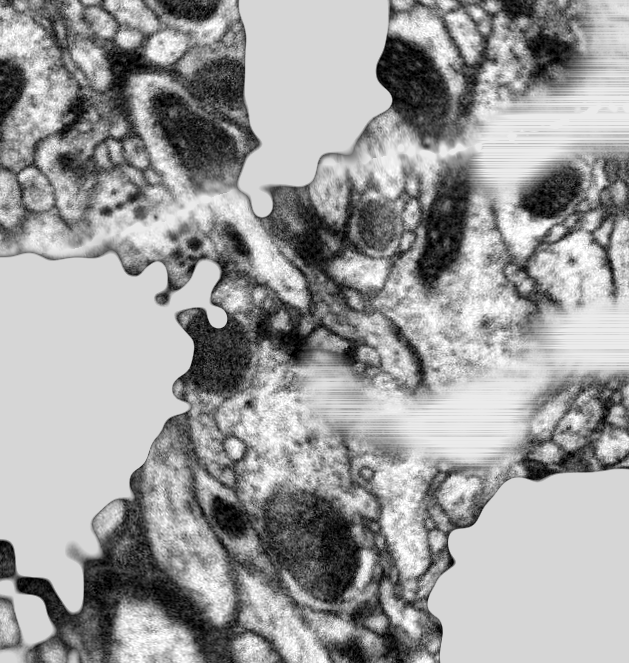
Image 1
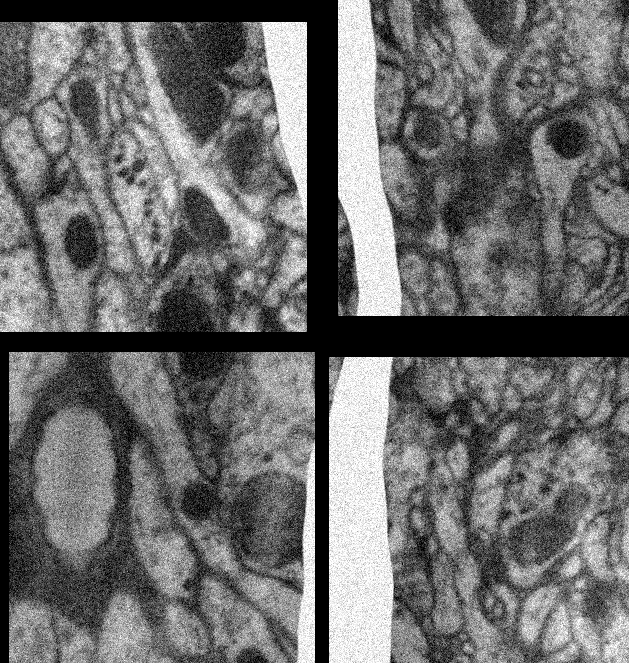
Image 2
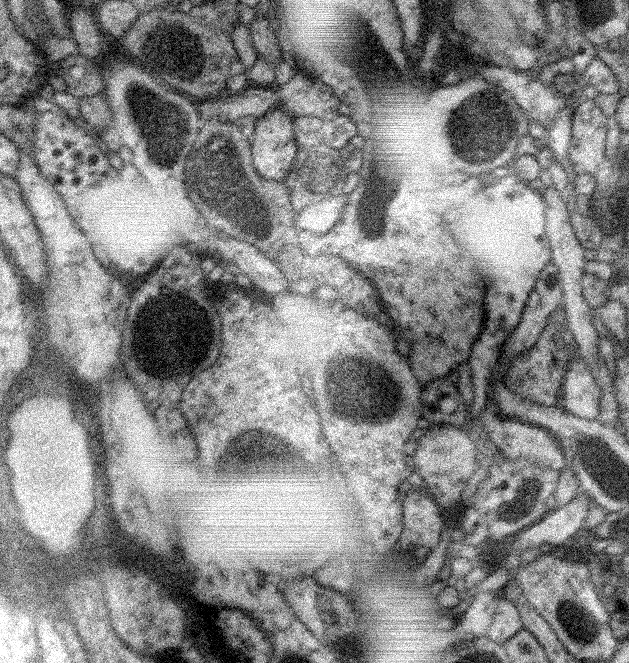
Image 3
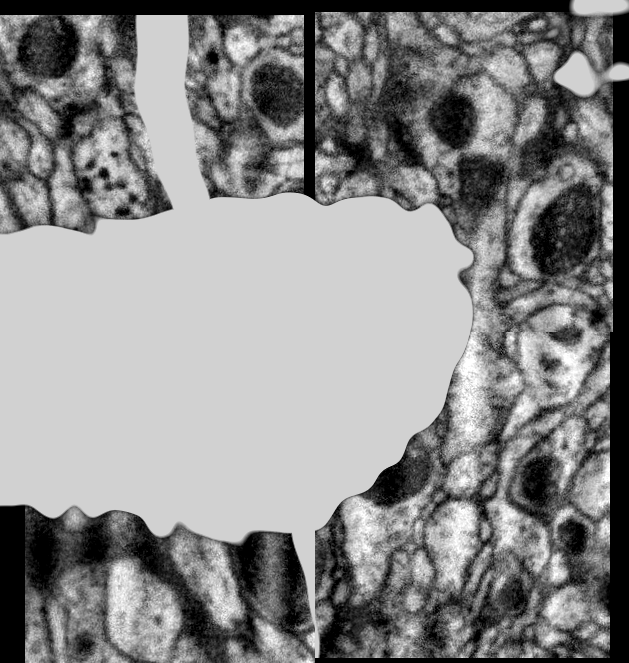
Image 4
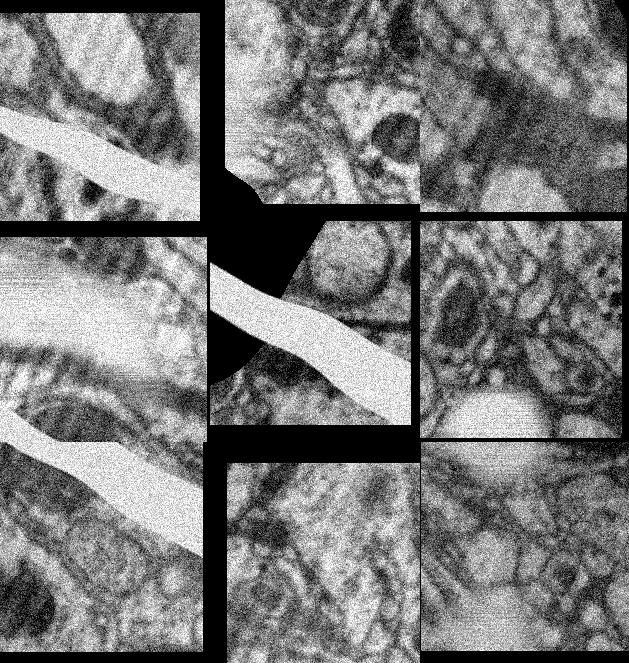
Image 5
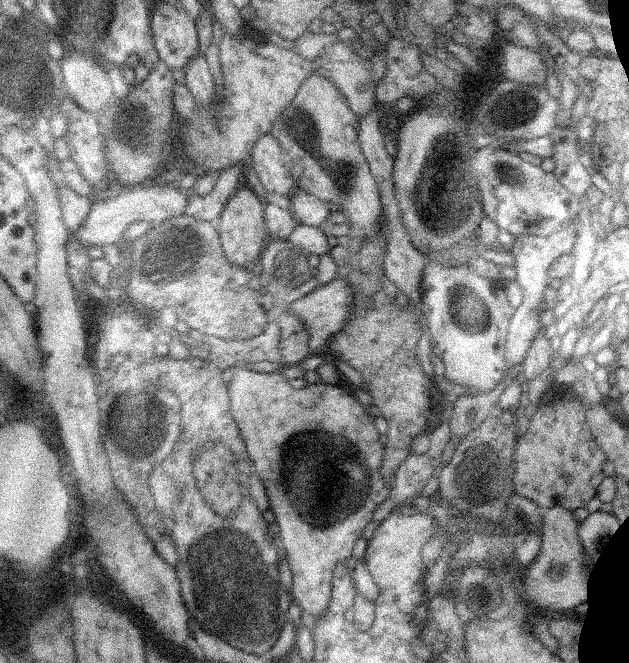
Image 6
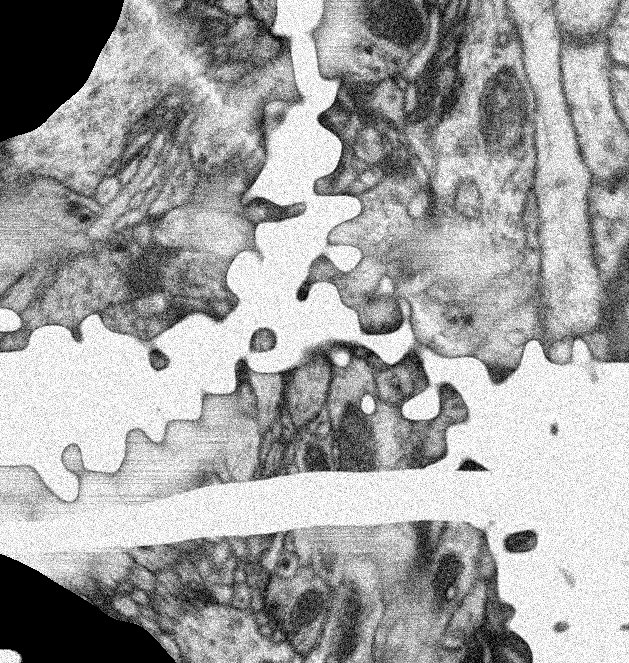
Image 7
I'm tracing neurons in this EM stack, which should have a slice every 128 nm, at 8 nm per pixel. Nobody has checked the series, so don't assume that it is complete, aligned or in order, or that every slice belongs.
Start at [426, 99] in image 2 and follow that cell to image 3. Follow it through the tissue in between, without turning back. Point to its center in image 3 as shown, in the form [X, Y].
[338, 131]

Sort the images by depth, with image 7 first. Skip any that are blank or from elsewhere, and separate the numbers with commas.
7, 2, 1, 3, 4, 6, 5

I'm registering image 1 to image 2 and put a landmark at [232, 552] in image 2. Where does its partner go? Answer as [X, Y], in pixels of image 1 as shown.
[287, 587]

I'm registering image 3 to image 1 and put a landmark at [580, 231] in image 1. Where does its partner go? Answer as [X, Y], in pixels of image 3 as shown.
[506, 180]

